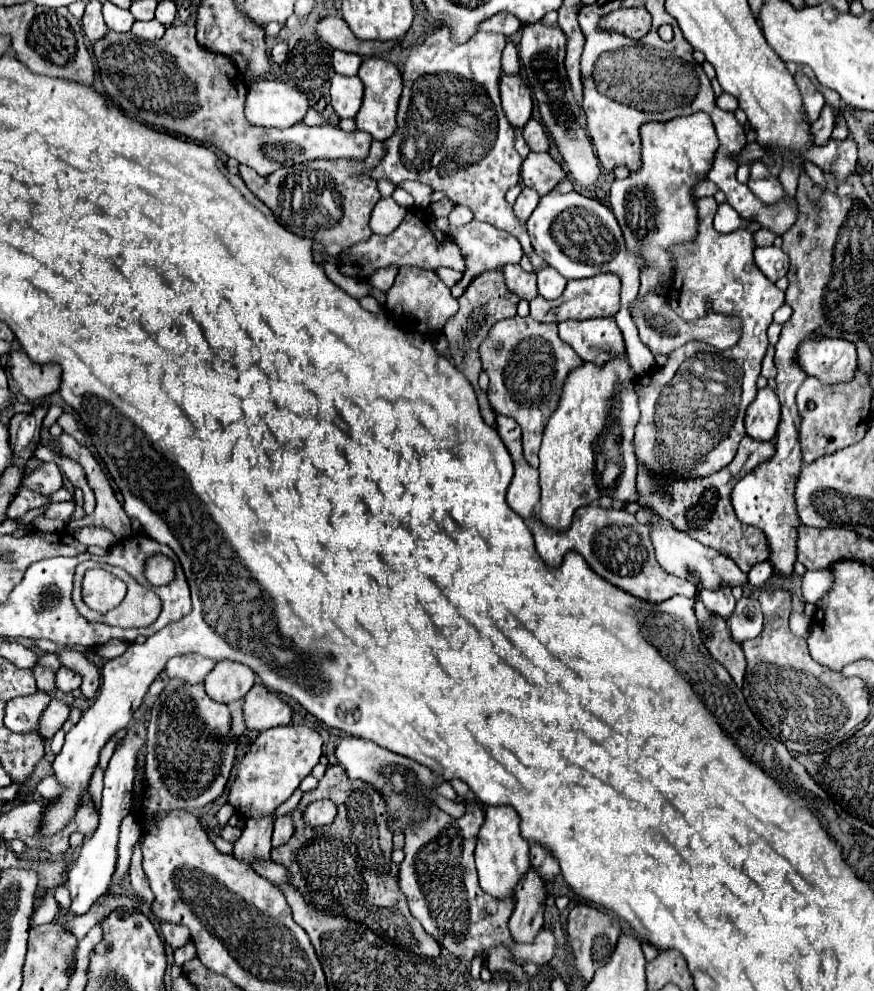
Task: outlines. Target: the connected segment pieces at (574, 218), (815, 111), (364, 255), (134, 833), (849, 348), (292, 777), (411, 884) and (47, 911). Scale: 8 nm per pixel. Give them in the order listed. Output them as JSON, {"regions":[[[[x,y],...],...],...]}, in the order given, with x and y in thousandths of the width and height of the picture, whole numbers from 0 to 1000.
{"regions":[[[[638,192],[618,200],[616,210],[604,220],[604,236],[609,240],[611,254],[645,281],[675,281],[682,276],[700,274],[711,282],[709,312],[703,322],[711,332],[722,370],[729,379],[747,373],[751,369],[748,358],[731,341],[730,333],[720,315],[720,309],[728,303],[732,293],[732,274],[737,272],[737,260],[719,254],[712,232],[705,218],[691,206],[680,200],[670,200],[661,194],[641,196]]],[[[911,71],[908,81],[911,81],[911,87],[918,97],[918,109],[922,115],[922,123],[929,125],[938,117],[938,111],[943,107],[943,97],[934,91],[934,87],[927,83],[927,79],[918,71]]],[[[469,210],[462,224],[444,238],[423,238],[419,244],[412,244],[382,262],[389,274],[394,276],[410,276],[410,281],[421,281],[426,274],[442,270],[442,268],[476,268],[485,272],[497,272],[501,268],[513,268],[519,272],[531,274],[533,266],[529,262],[526,252],[515,242],[513,236],[497,232],[497,220],[481,210]]],[[[146,821],[137,834],[137,850],[135,850],[135,874],[128,888],[140,888],[146,882],[146,872],[151,864],[151,856],[160,850],[160,827],[153,821]]],[[[927,339],[915,347],[911,367],[943,387],[973,385],[979,371],[979,351],[966,341]]],[[[330,731],[297,739],[288,749],[286,759],[272,773],[272,783],[263,793],[261,809],[279,825],[311,821],[323,809],[327,809],[343,789],[357,779],[368,763],[368,743],[350,733]]],[[[538,809],[533,811],[533,821],[529,825],[515,825],[501,817],[492,819],[478,836],[465,836],[465,866],[458,872],[458,896],[467,906],[471,924],[503,951],[506,957],[524,967],[540,969],[549,961],[558,963],[558,959],[568,953],[579,953],[588,965],[588,971],[606,969],[616,975],[629,973],[636,965],[636,947],[632,938],[620,936],[611,951],[593,953],[581,938],[588,908],[579,906],[574,910],[561,902],[554,902],[547,894],[542,852],[549,834],[551,815],[547,809]]],[[[54,898],[48,905],[46,913],[39,920],[34,935],[54,932],[62,928],[66,921],[68,912],[62,906],[62,899]]]]}

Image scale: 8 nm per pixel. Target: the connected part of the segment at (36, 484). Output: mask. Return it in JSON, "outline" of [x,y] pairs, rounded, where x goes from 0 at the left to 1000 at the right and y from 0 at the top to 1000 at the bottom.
{"outline":[[[48,466],[48,470],[27,484],[27,490],[59,503],[59,498],[71,492],[71,478],[62,466]]]}

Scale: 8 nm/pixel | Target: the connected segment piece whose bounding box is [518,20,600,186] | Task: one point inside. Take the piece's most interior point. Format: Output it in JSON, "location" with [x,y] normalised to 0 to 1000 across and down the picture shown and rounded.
{"location":[620,47]}

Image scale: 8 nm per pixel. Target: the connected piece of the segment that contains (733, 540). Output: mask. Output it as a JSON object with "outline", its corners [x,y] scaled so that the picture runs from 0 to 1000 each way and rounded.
{"outline":[[[851,440],[844,452],[842,462],[826,472],[819,478],[812,478],[808,482],[799,484],[762,484],[746,480],[735,468],[730,468],[730,498],[732,509],[746,513],[757,523],[767,525],[773,533],[780,537],[787,537],[789,543],[803,547],[805,551],[812,551],[828,559],[831,563],[838,563],[849,577],[858,577],[858,573],[867,567],[879,565],[881,553],[876,539],[870,537],[863,531],[851,531],[840,517],[835,496],[844,484],[849,484],[856,476],[860,476],[867,468],[874,468],[886,458],[886,448],[881,446],[867,446],[858,440]]]}

